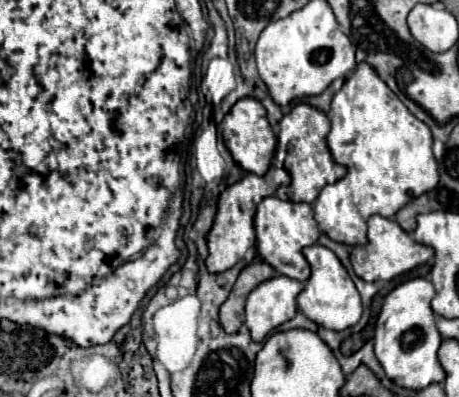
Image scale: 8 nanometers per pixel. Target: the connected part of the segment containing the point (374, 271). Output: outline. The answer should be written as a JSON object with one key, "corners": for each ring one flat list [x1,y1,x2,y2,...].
{"corners":[[372,215,368,219,368,243,354,247,350,253,350,261,352,261,354,273,360,279,364,279,364,281,390,281,402,273,414,269,416,265,426,263,432,255,434,255,434,251,430,247,416,243,412,239,412,235,406,233,396,221,380,217,380,215]]}

